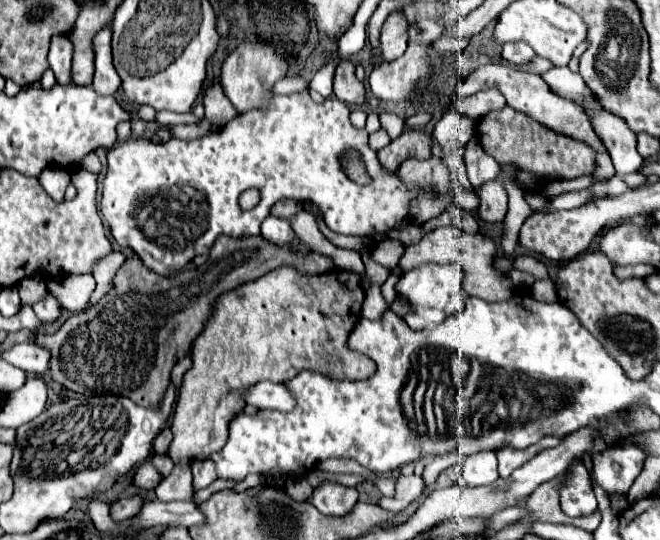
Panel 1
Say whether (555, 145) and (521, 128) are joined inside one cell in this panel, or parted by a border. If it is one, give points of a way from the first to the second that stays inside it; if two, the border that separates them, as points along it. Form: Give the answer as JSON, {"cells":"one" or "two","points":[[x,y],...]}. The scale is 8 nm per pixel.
{"cells":"one","points":[[534,145]]}

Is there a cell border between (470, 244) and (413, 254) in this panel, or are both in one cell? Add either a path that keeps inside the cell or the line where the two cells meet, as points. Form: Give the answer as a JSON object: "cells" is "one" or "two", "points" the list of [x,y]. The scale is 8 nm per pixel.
{"cells":"one","points":[[425,255]]}

